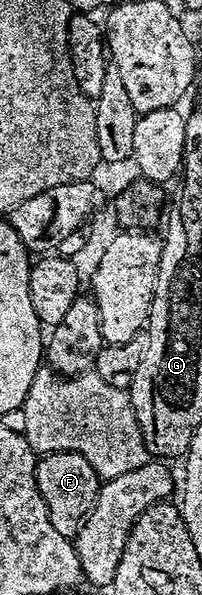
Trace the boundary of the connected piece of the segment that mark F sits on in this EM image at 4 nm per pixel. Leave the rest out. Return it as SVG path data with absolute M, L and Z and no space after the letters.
M46 452L36 461L36 490L46 502L46 510L50 514L50 523L54 530L58 530L58 534L63 536L76 537L82 522L96 505L101 483L94 466L80 453Z

